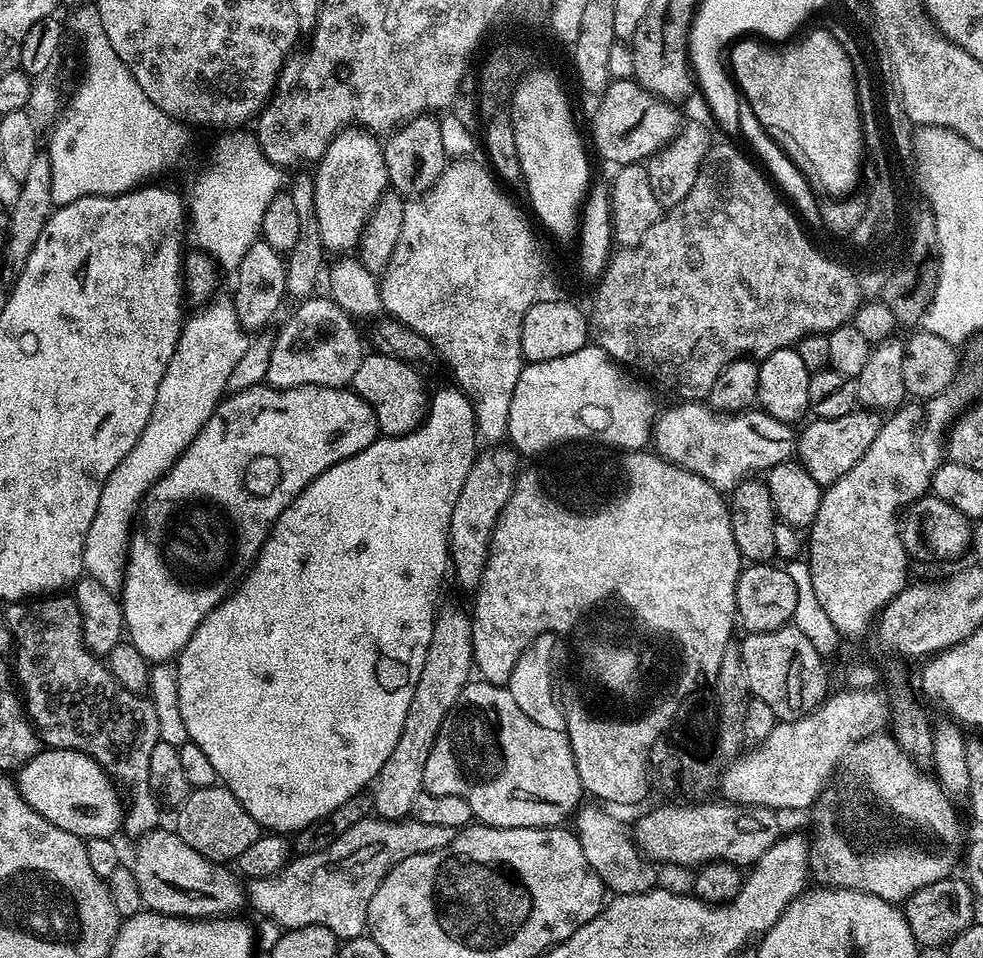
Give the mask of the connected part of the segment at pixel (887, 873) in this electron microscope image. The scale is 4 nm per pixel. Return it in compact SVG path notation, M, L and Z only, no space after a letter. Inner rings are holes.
M884 734L858 740L848 749L838 775L812 805L808 867L817 885L858 890L899 905L910 894L922 890L922 886L949 879L953 875L952 867L955 864L957 867L961 859L966 839L960 829L957 805L943 793L938 780L927 780L919 766L902 749L896 748L890 737L880 735Z

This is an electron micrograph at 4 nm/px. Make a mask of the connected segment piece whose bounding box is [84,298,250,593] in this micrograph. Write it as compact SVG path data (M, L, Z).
M213 299L197 311L200 312L197 316L189 315L185 319L170 366L166 366L166 374L158 386L158 398L154 398L150 422L146 422L142 438L134 442L134 450L118 462L110 478L106 478L106 486L102 486L98 514L94 514L94 522L90 522L90 530L86 534L84 572L102 582L102 586L111 592L121 591L124 566L128 563L128 541L142 501L165 472L171 470L190 442L194 442L202 426L206 426L228 392L234 366L238 366L248 352L250 336L240 319L240 311L231 299L220 299Z

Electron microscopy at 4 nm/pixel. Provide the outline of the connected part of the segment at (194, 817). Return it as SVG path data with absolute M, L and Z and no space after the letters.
M219 783L209 788L193 788L189 791L186 802L175 809L176 824L174 830L198 854L207 860L217 862L234 862L251 843L262 835L260 824L250 814L246 814L246 806L234 798L232 791Z

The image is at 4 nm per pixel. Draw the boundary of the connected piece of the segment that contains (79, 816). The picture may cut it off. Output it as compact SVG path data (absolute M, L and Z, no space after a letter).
M45 747L21 766L15 773L14 783L25 802L38 810L46 822L54 822L58 830L66 830L84 840L112 838L116 831L121 831L122 804L120 808L112 793L108 773L89 756L65 748Z

